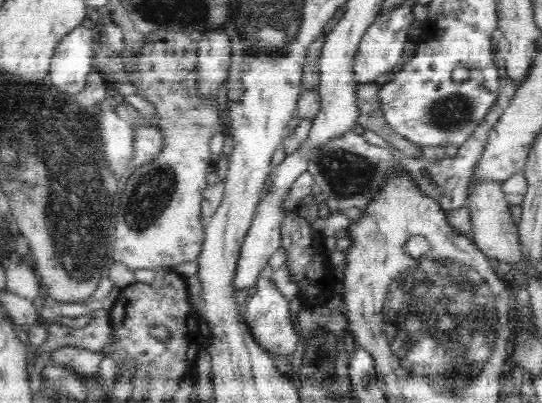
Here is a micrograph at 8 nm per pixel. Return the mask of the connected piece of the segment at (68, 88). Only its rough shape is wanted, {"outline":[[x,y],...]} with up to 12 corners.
{"outline":[[74,27],[55,48],[48,81],[85,89],[96,70],[94,31]]}

